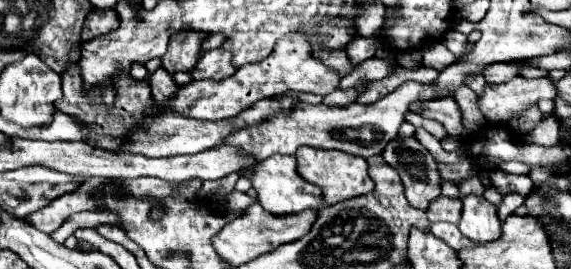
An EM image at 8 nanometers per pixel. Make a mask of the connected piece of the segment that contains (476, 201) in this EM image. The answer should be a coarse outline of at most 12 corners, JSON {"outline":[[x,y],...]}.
{"outline":[[482,195],[462,197],[458,227],[476,243],[502,233],[496,207]]}

